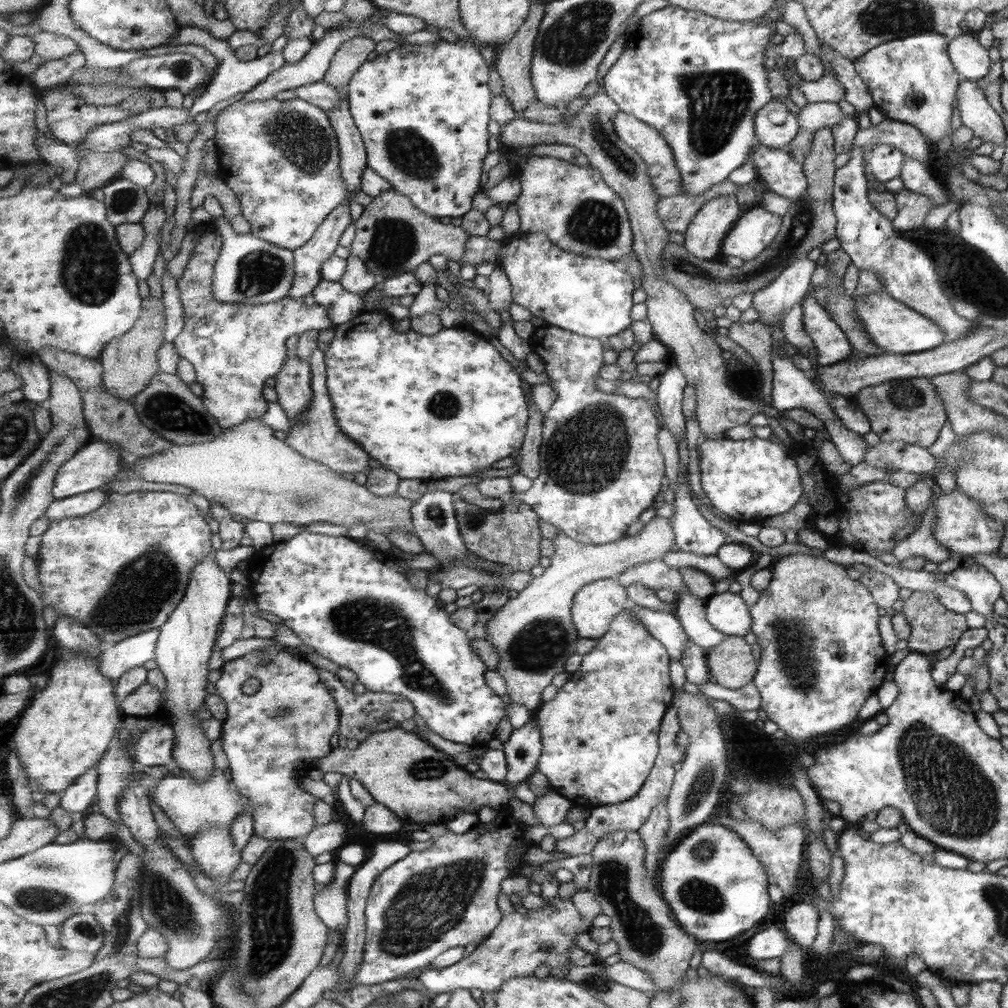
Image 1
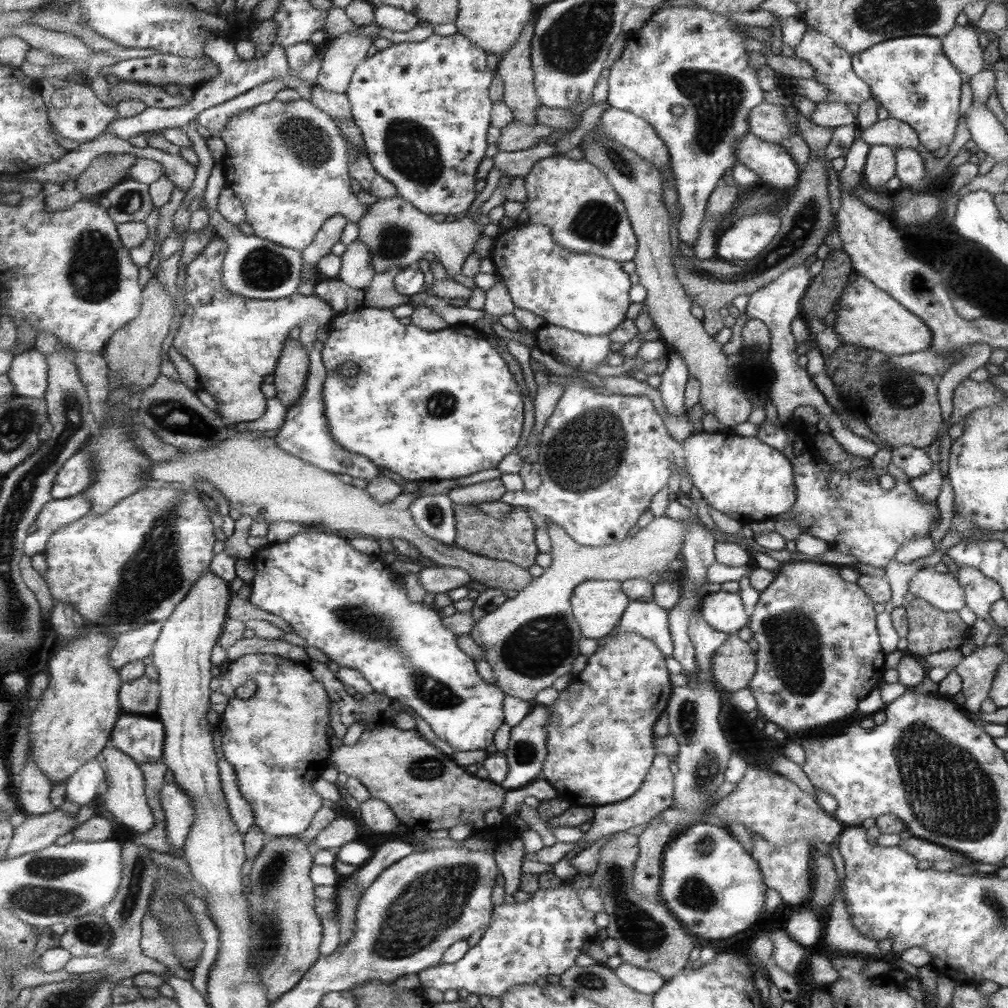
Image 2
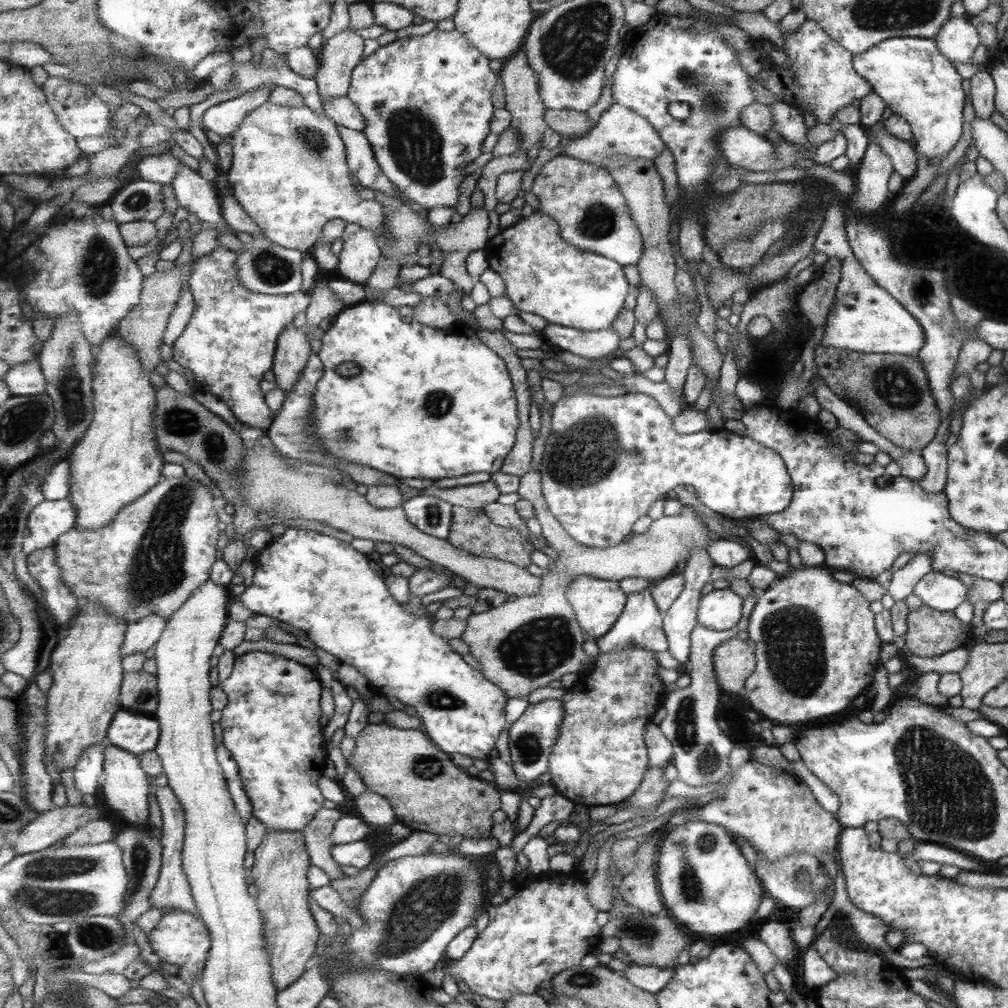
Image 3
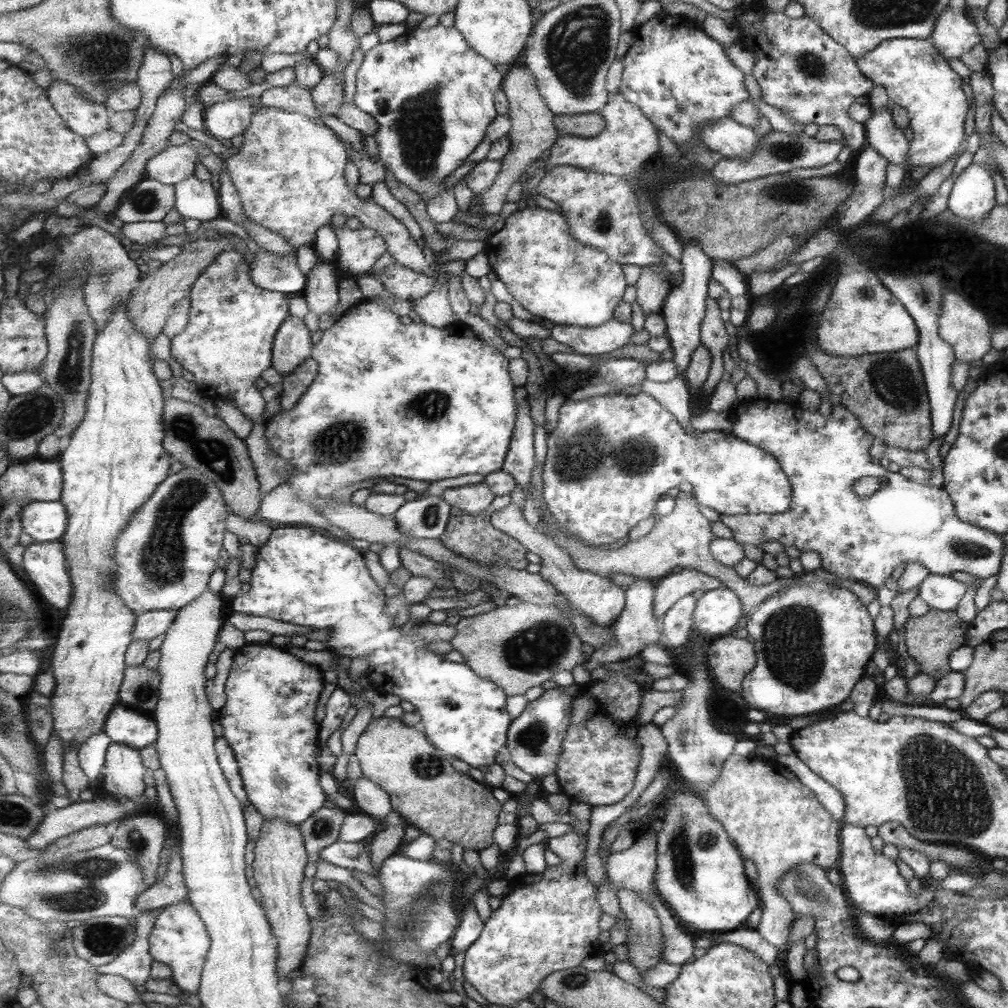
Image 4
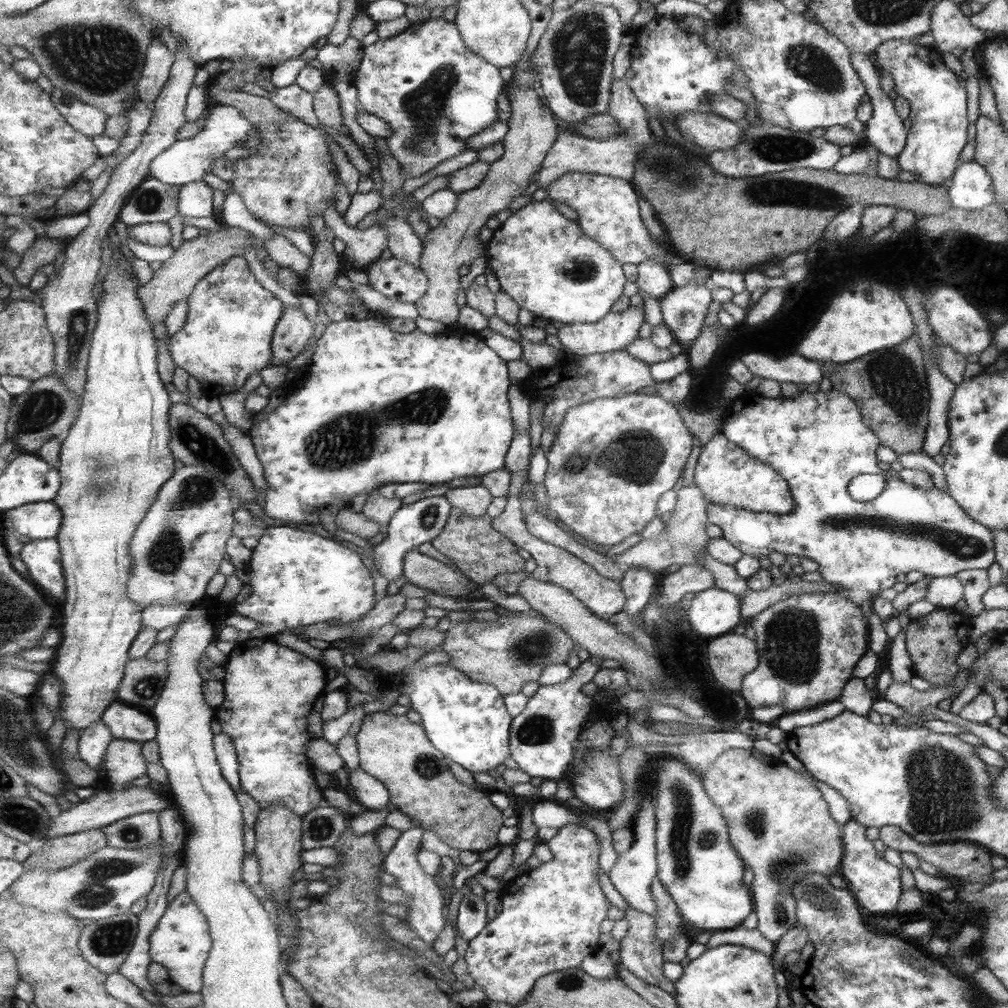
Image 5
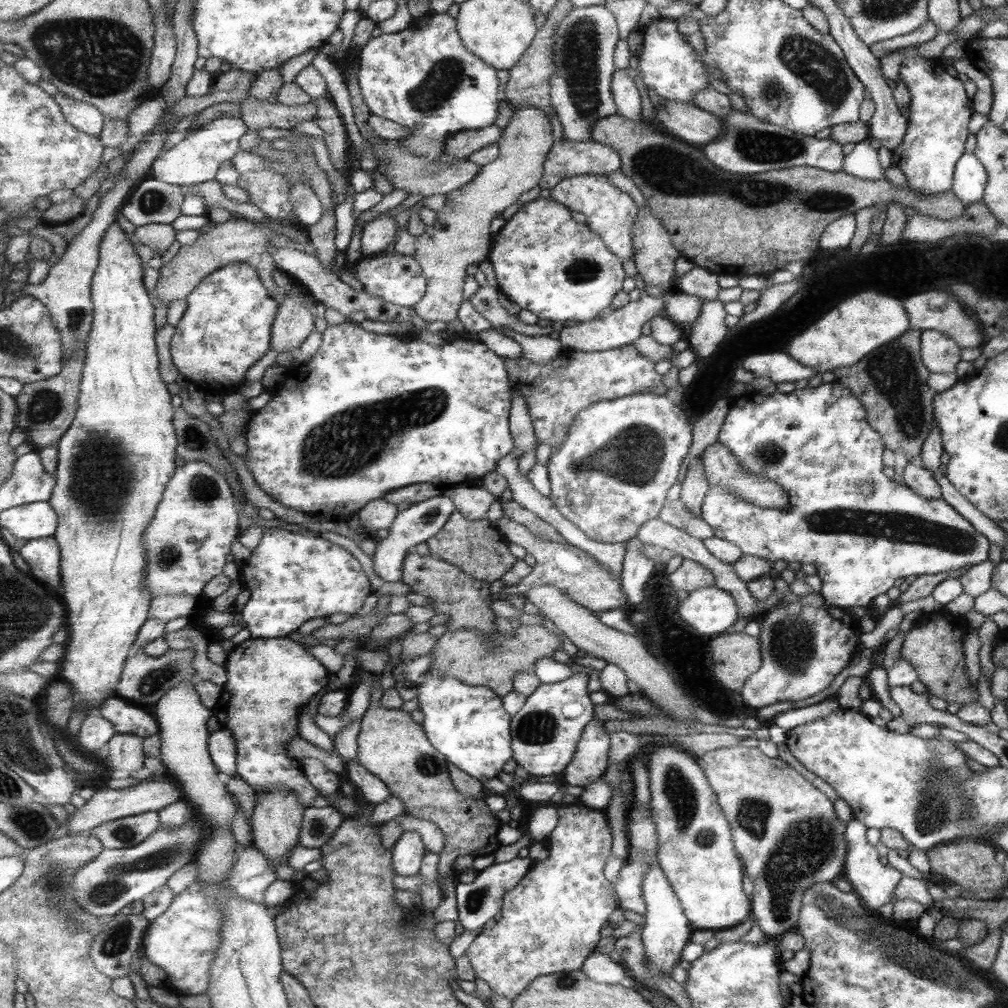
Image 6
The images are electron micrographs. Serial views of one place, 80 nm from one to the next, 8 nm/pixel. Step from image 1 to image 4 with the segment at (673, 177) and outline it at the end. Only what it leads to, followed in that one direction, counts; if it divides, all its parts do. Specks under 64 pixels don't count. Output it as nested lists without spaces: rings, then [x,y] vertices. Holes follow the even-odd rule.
[[[620,92],[610,96],[608,105],[601,110],[607,120],[607,128],[599,136],[583,137],[561,134],[550,151],[546,162],[545,173],[553,171],[555,167],[570,165],[587,171],[603,172],[624,177],[637,171],[639,167],[651,160],[651,156],[659,153],[657,133],[640,106],[629,103]]]

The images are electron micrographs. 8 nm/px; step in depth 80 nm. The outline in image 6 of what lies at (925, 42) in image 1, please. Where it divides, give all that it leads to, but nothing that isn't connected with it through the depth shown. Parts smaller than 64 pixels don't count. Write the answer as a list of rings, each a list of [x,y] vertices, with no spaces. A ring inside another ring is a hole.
[[[907,57],[907,59],[901,59],[901,65],[897,69],[899,70],[898,78],[907,86],[910,103],[907,106],[909,113],[902,142],[890,151],[893,157],[891,166],[901,170],[908,186],[918,194],[929,196],[947,192],[952,187],[954,166],[964,154],[964,144],[970,134],[967,124],[973,112],[973,105],[966,96],[965,85],[942,62],[937,61],[937,58]]]

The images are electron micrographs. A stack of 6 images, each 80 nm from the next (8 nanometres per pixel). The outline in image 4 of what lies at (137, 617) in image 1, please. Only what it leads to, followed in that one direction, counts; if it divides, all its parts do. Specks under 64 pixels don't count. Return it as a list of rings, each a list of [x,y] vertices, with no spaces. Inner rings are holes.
[[[185,467],[181,472],[169,475],[169,478],[155,490],[155,495],[147,501],[147,505],[144,505],[131,517],[131,525],[123,533],[119,533],[119,537],[115,539],[113,558],[115,558],[117,566],[119,566],[119,571],[115,573],[114,591],[127,603],[129,608],[133,609],[133,612],[136,612],[137,616],[142,615],[144,612],[151,612],[157,609],[179,610],[191,604],[210,588],[211,577],[215,575],[215,571],[217,571],[219,566],[219,560],[221,560],[223,540],[225,540],[225,532],[228,530],[227,518],[231,514],[232,511],[228,508],[225,498],[223,498],[220,486],[212,478],[203,474],[203,471]]]

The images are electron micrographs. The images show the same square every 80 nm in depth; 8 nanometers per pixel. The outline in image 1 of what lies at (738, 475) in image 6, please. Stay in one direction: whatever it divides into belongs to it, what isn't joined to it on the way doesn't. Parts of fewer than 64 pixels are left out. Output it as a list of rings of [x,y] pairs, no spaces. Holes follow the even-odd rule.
[[[544,323],[530,339],[533,350],[545,364],[545,372],[558,392],[557,400],[544,418],[543,442],[540,448],[541,474],[527,492],[509,496],[523,501],[535,510],[541,520],[556,527],[579,543],[607,545],[626,538],[631,524],[652,508],[653,496],[661,490],[663,458],[657,448],[657,420],[651,404],[644,398],[607,394],[597,387],[601,366],[606,364],[603,339],[591,338]],[[723,436],[700,439],[696,448],[701,490],[713,507],[737,524],[761,523],[771,516],[787,513],[802,494],[794,456],[767,439],[729,440]]]

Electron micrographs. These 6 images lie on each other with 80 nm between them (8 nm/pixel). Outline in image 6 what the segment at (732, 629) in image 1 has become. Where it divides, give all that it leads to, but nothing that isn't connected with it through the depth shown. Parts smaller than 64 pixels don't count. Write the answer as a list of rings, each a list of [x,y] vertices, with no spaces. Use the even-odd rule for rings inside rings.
[[[715,586],[698,588],[676,606],[677,614],[707,639],[725,634],[738,615],[731,595]]]

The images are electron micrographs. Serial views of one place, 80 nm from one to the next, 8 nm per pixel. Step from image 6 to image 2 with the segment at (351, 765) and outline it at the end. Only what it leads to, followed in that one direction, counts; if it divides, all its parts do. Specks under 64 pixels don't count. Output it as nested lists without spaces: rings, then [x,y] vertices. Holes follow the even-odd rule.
[[[371,798],[359,807],[363,825],[373,832],[393,832],[401,825],[395,811],[384,800]]]

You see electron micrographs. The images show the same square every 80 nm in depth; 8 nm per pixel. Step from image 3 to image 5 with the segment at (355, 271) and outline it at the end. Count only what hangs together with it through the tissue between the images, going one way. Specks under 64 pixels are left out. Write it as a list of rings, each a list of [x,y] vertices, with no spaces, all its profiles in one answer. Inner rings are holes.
[[[335,205],[326,208],[323,218],[335,231],[336,238],[347,243],[342,255],[343,260],[351,259],[351,267],[355,269],[367,269],[371,263],[381,259],[383,252],[389,249],[389,233],[383,225],[371,225],[367,229],[357,231],[345,222],[343,215],[335,212]]]

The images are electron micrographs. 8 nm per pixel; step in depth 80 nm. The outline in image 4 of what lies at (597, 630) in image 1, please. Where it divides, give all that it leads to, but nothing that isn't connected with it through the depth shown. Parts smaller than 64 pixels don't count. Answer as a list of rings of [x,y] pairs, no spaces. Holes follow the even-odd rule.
[[[509,504],[505,508],[495,511],[490,508],[490,519],[492,524],[502,532],[510,534],[515,540],[526,546],[528,552],[536,554],[541,558],[541,569],[538,574],[546,581],[557,587],[563,594],[570,598],[571,604],[579,609],[590,619],[597,621],[602,627],[613,628],[617,619],[621,616],[626,607],[626,589],[615,584],[610,577],[599,576],[598,573],[589,572],[575,566],[575,560],[571,553],[559,546],[553,538],[539,533],[537,528],[525,520],[521,508],[517,504]]]

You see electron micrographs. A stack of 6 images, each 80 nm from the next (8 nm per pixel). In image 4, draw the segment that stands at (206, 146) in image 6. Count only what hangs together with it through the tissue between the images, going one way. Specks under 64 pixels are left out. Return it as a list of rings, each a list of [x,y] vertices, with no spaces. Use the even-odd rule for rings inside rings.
[[[231,100],[219,102],[205,111],[205,133],[224,146],[235,136],[241,136],[251,128],[254,110],[251,101]],[[189,142],[180,145],[169,145],[161,154],[149,161],[147,165],[147,178],[155,179],[166,185],[175,185],[195,177],[195,167],[200,162],[199,156],[195,154],[196,146]]]

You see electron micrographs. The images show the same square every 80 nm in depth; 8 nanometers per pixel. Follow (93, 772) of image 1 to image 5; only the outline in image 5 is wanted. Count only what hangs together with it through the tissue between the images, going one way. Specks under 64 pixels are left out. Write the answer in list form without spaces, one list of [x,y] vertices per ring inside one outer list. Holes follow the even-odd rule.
[[[102,720],[94,722],[80,735],[79,756],[91,768],[97,770],[99,764],[104,762],[108,746],[114,739],[113,733]]]

